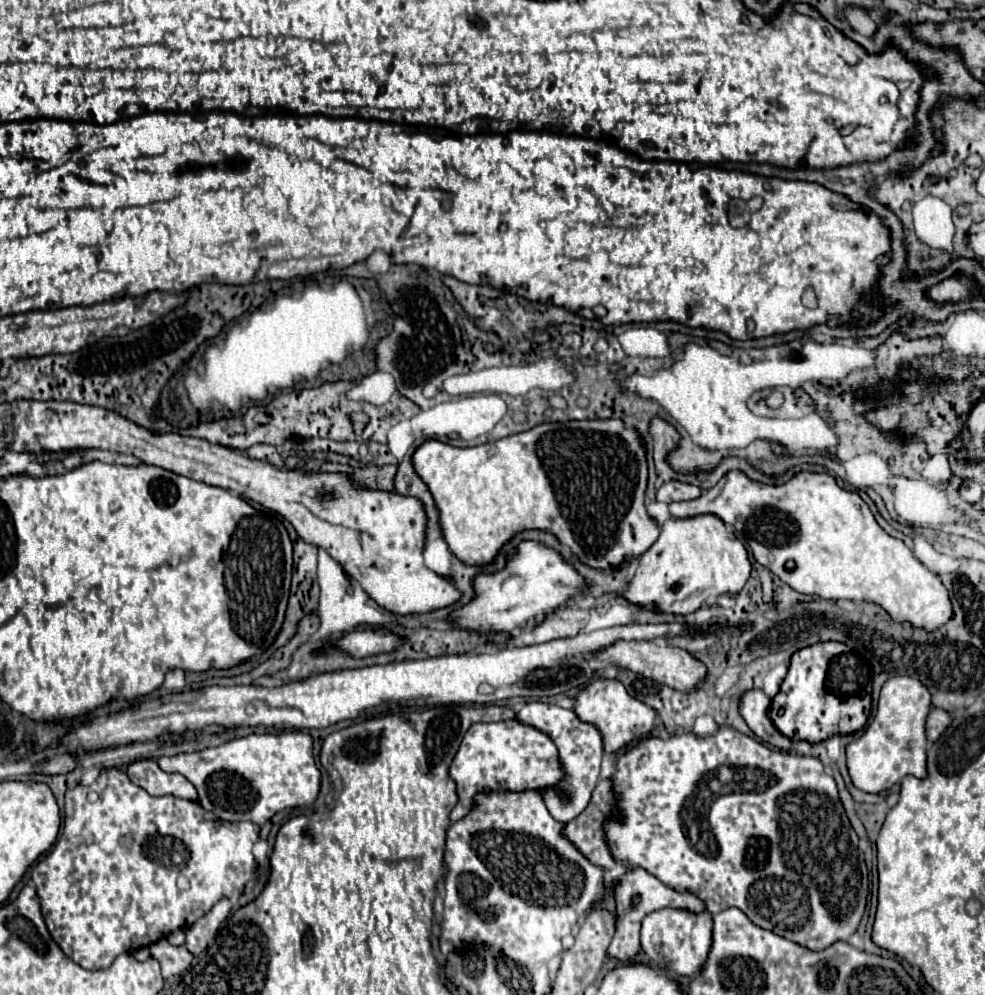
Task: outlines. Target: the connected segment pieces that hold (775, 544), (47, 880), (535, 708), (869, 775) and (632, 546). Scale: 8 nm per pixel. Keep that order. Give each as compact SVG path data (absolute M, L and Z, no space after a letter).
M732 470L722 480L694 500L672 502L670 512L674 518L688 518L694 514L716 514L726 524L732 524L736 532L744 532L744 540L754 554L754 560L772 570L790 588L802 594L816 594L826 600L866 600L882 606L890 612L894 622L910 622L924 630L936 630L942 622L948 622L952 614L950 594L940 582L938 574L930 572L902 542L886 534L870 512L868 504L850 490L844 490L836 480L822 472L798 472L780 486L762 484L750 480L746 474Z
M118 768L102 770L98 780L92 786L74 786L66 792L66 804L64 804L64 832L52 846L52 850L32 868L32 880L36 884L36 894L40 898L40 908L44 922L48 922L48 930L54 938L54 942L62 948L62 952L72 958L76 964L80 964L86 970L100 970L108 968L114 958L122 952L134 952L142 946L150 946L158 942L160 938L166 938L170 932L178 928L190 928L218 898L230 896L234 890L242 890L250 882L256 880L256 870L254 870L254 856L252 856L252 846L258 840L260 828L254 826L252 822L222 822L214 818L214 814L202 810L198 802L192 800L180 800L174 796L150 796L144 788L136 786L130 782L126 772Z
M528 702L528 704L524 704L524 708L516 714L516 718L522 724L534 726L536 730L548 734L552 738L552 742L556 744L564 776L554 788L542 790L542 796L544 796L548 812L556 820L560 820L560 822L574 820L588 806L590 794L592 794L592 790L598 782L600 762L602 762L602 756L604 756L604 744L602 744L600 730L590 722L582 722L576 716L574 710L566 710L566 708L560 708L556 704L546 704L546 702Z
M894 676L882 686L878 712L876 712L874 720L866 726L866 730L858 738L854 738L846 746L848 772L850 772L850 778L852 778L856 788L860 788L864 792L878 794L882 790L892 788L894 784L898 784L908 774L912 774L916 778L926 778L926 736L924 736L924 724L926 724L930 706L932 706L932 698L930 698L928 688L916 678Z
M610 418L610 420L568 420L568 422L544 422L538 424L526 432L520 434L512 434L506 438L500 438L496 442L488 442L488 444L480 444L480 446L470 446L470 448L456 448L450 444L444 444L440 440L424 440L412 454L412 466L416 470L416 474L424 480L424 484L428 486L428 490L432 492L432 498L436 502L438 514L440 514L440 528L444 534L444 540L448 544L448 548L452 550L452 554L462 560L464 564L488 564L492 562L492 558L496 558L500 546L510 540L518 530L524 528L540 528L540 530L552 530L558 540L562 544L568 544L572 548L572 552L588 566L592 568L610 568L610 566L618 566L624 560L632 558L632 556L640 556L644 554L658 538L660 528L656 524L656 520L648 514L646 504L644 504L644 494L646 494L646 480L648 480L648 462L646 462L646 446L638 434L636 428L628 428L624 426L622 420Z

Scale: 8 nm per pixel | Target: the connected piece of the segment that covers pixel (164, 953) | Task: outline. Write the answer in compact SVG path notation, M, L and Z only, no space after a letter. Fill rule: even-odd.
M160 940L158 944L150 946L148 950L160 962L164 978L170 978L174 974L184 972L192 962L192 954L184 946L176 948L176 946L170 946L166 940Z

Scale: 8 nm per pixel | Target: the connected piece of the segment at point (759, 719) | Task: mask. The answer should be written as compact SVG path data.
M750 690L740 700L740 714L746 720L746 724L750 726L750 730L760 740L764 740L784 752L790 752L792 750L790 738L782 736L780 730L772 724L770 716L768 716L770 702L772 702L772 698L766 696L762 690Z

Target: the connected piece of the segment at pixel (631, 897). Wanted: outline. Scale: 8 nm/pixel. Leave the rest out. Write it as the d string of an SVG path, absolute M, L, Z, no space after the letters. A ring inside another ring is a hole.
M634 868L632 872L624 874L618 884L616 884L616 934L610 942L608 954L618 958L618 960L632 960L636 958L638 950L640 950L640 922L646 914L660 910L660 908L686 908L690 912L702 912L704 904L700 898L696 898L690 892L676 892L672 888L668 888L666 884L662 884L658 878L654 878L652 874L648 874L642 868Z

